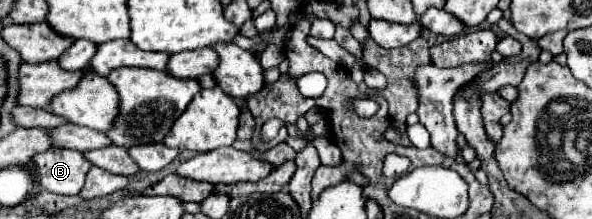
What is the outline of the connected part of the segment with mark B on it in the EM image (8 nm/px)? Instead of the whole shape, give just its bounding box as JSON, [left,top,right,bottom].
[32,148,92,194]

